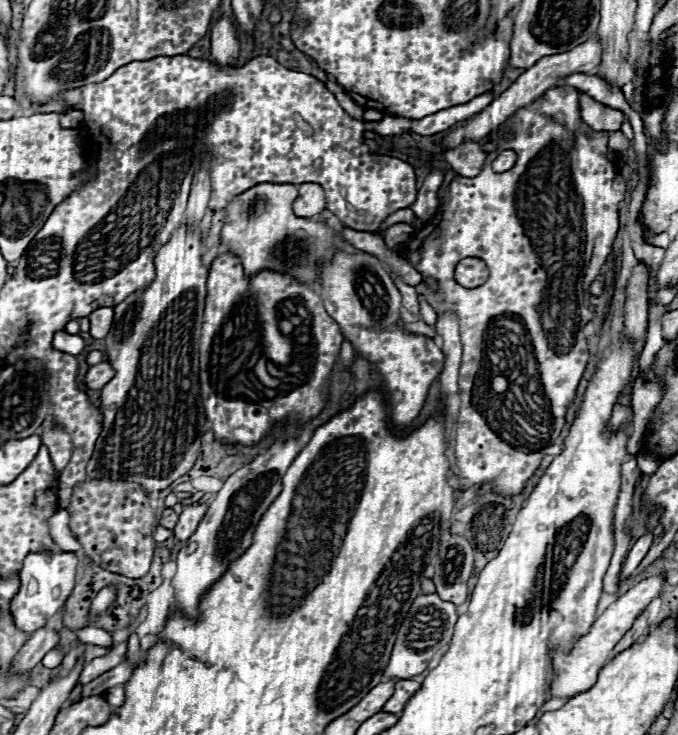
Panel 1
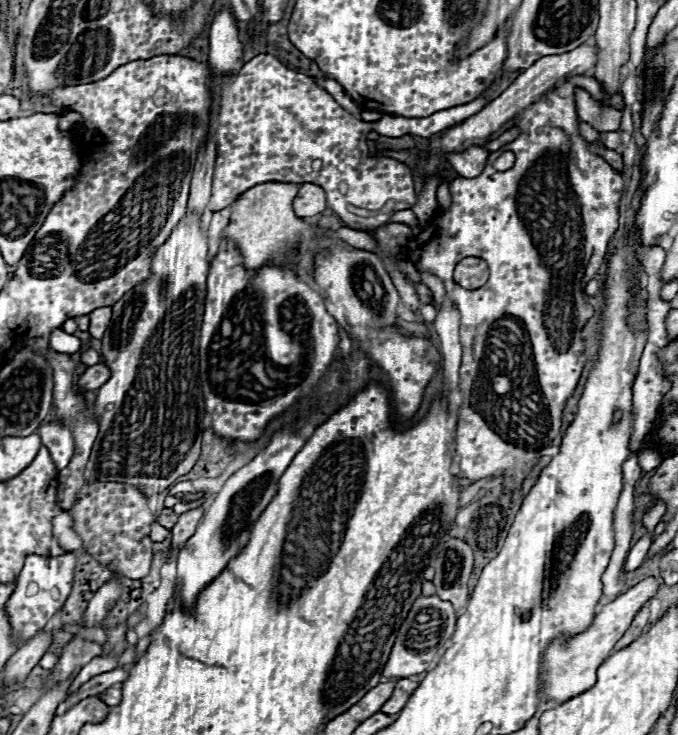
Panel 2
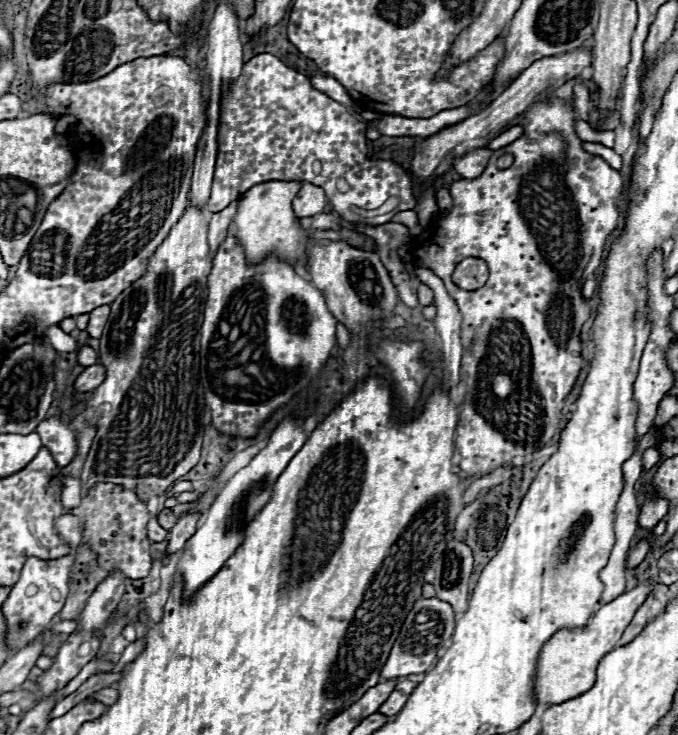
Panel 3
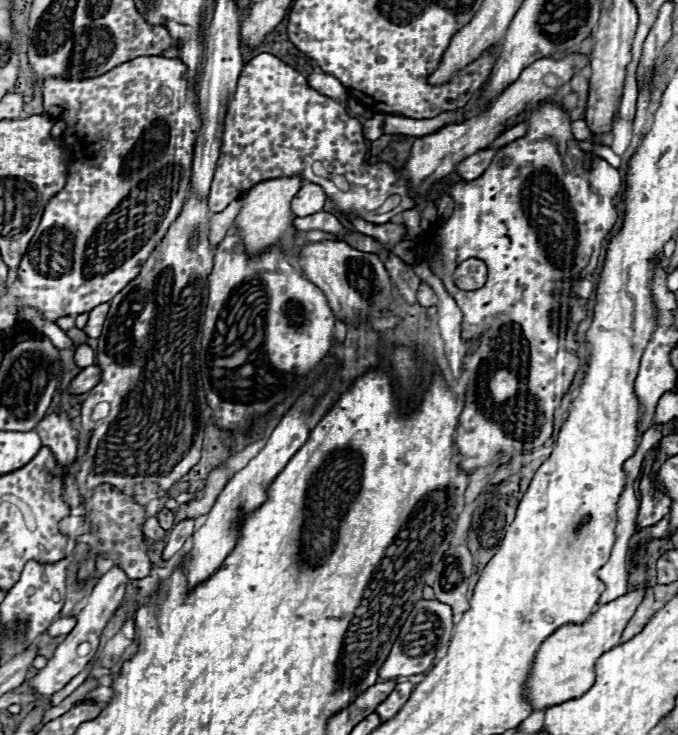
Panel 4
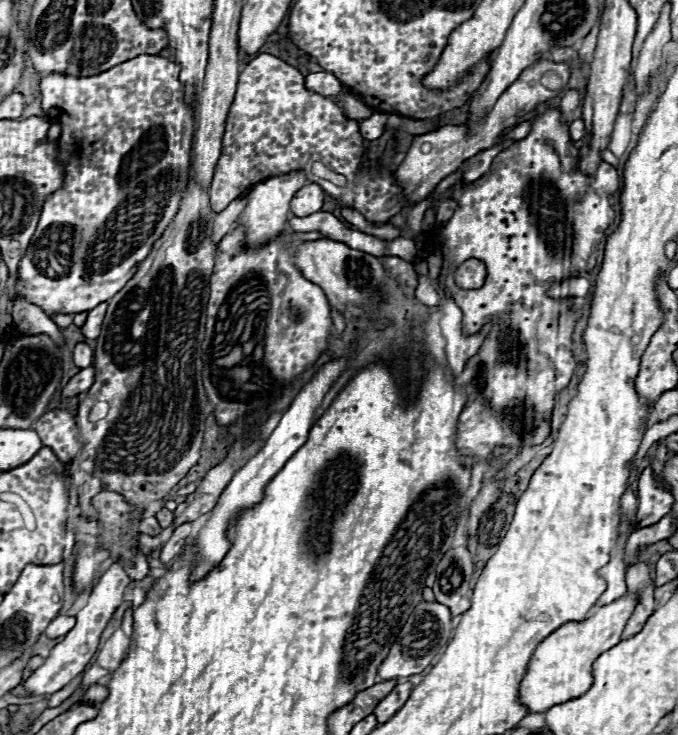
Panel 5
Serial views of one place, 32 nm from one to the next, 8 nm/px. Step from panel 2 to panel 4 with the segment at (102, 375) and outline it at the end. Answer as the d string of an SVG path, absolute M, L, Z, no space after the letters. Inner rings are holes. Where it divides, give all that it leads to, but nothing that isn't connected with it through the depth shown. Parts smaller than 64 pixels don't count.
M94 364L94 366L88 366L88 368L84 368L84 370L72 380L68 392L70 392L70 394L90 392L90 390L100 382L100 378L102 378L102 370L100 370L96 364Z

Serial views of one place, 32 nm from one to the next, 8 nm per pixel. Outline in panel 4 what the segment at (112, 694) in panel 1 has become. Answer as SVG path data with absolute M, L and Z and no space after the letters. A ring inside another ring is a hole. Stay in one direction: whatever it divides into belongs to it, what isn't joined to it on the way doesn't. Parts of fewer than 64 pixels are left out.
M100 686L100 688L92 690L86 698L88 698L88 700L94 700L94 702L98 702L98 704L106 704L106 702L112 700L112 696L114 696L114 692L112 692L110 686Z

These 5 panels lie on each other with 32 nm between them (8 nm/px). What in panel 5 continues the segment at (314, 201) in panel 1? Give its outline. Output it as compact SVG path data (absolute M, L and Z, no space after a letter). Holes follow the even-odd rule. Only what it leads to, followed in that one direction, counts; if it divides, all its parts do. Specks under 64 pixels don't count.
M310 182L296 192L296 196L290 202L290 208L294 216L302 218L302 216L310 216L312 212L320 212L322 204L324 204L324 190L318 184Z

